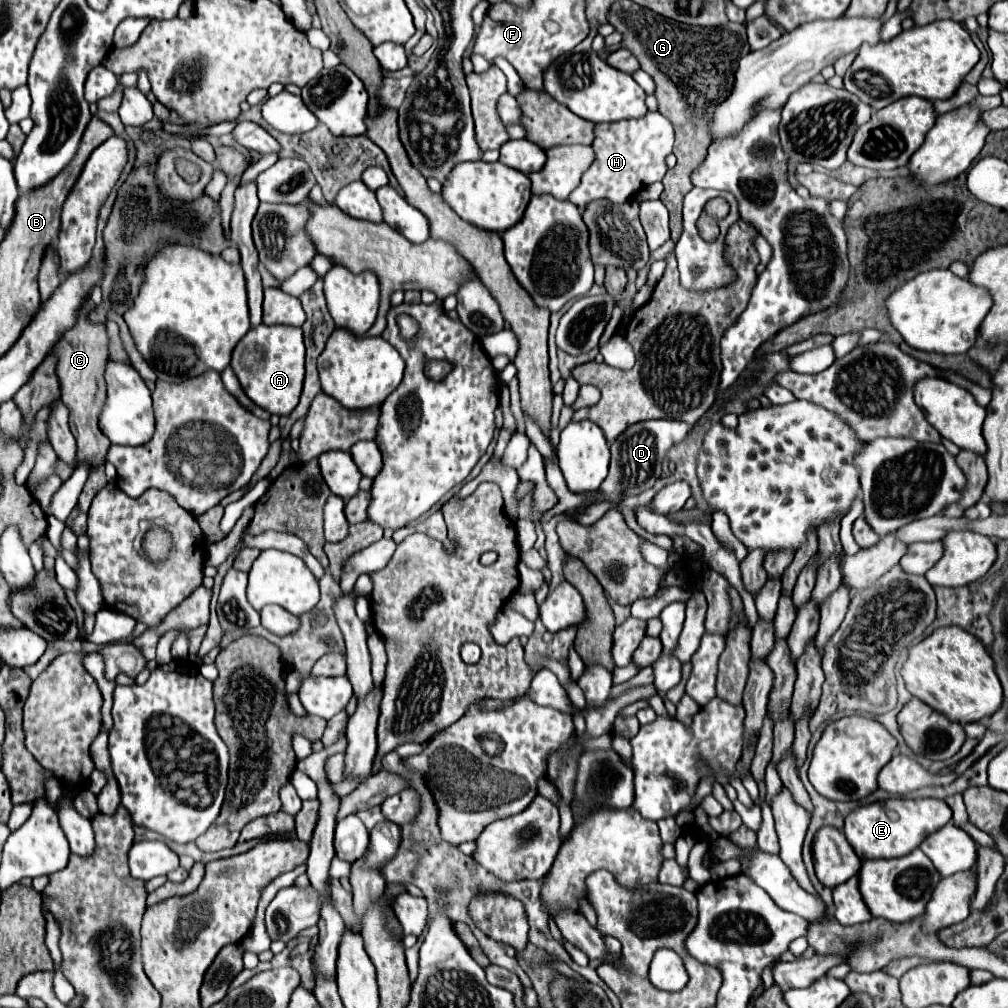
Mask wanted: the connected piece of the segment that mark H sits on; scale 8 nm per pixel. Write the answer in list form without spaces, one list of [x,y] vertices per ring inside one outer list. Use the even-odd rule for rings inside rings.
[[[648,112],[644,118],[638,120],[598,124],[596,138],[592,144],[596,152],[596,162],[590,166],[590,170],[584,172],[580,186],[568,196],[568,200],[582,210],[586,208],[586,204],[602,198],[614,204],[630,200],[644,186],[644,182],[648,186],[664,178],[668,170],[664,158],[672,152],[672,144],[674,144],[674,128],[658,112]]]

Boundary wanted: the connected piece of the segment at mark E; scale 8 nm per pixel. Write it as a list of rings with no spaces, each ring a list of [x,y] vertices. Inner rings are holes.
[[[890,798],[884,802],[874,802],[852,810],[844,820],[844,836],[860,860],[898,858],[910,854],[914,848],[920,846],[920,842],[928,834],[936,832],[950,820],[952,820],[950,806],[936,798],[918,798],[918,800]]]

